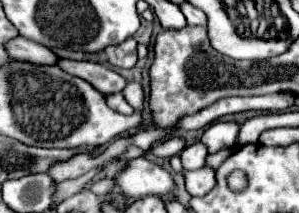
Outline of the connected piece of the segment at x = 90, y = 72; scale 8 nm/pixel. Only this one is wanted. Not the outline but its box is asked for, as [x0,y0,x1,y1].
[57,59,127,93]

